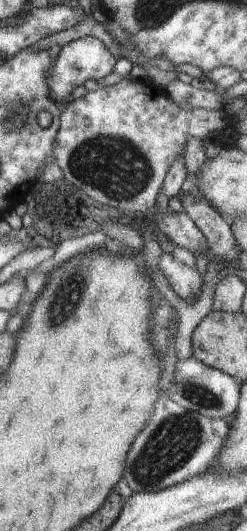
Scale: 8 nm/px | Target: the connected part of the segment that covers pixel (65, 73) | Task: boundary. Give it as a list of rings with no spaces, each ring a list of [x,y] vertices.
[[[86,35],[84,38],[71,41],[64,45],[56,59],[54,67],[46,77],[46,84],[50,88],[50,96],[56,104],[66,106],[72,99],[72,92],[78,86],[82,86],[86,80],[101,80],[108,76],[116,64],[116,58],[110,50],[96,37]]]

